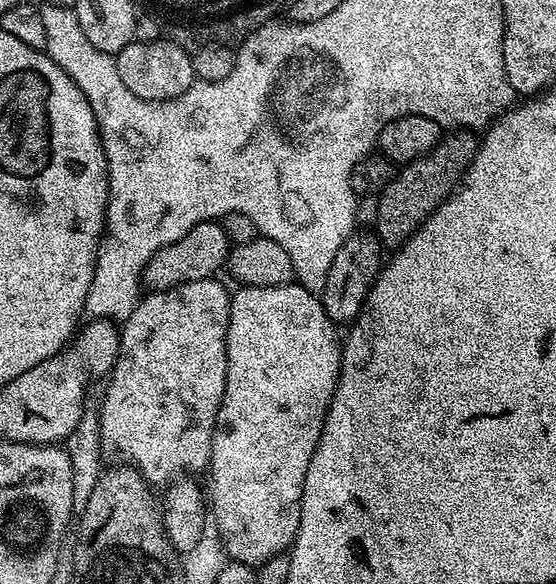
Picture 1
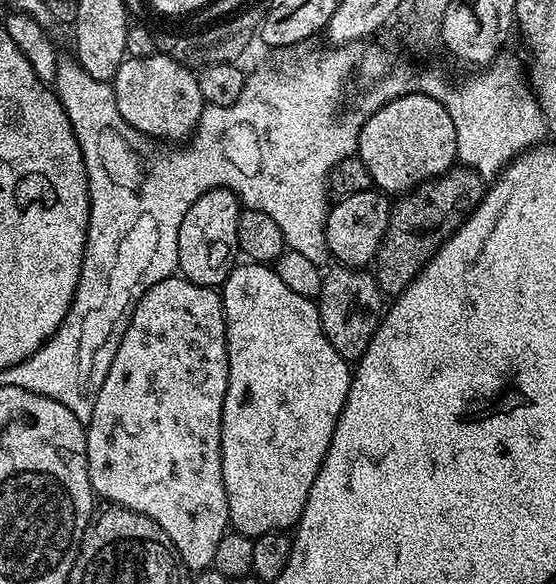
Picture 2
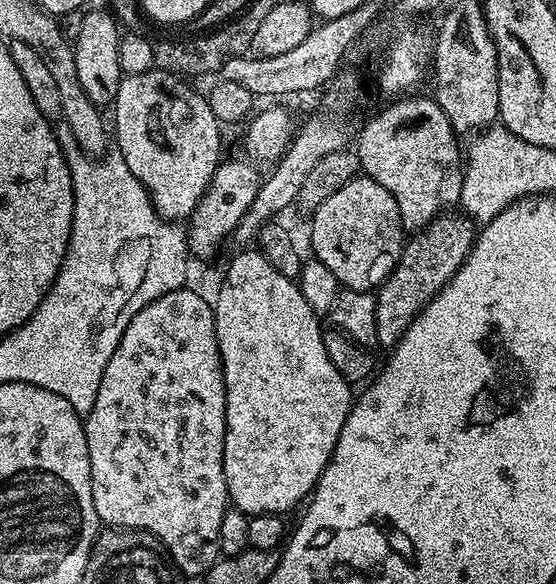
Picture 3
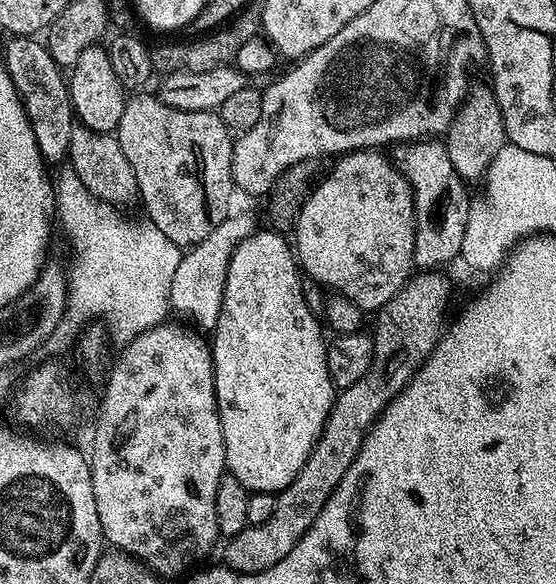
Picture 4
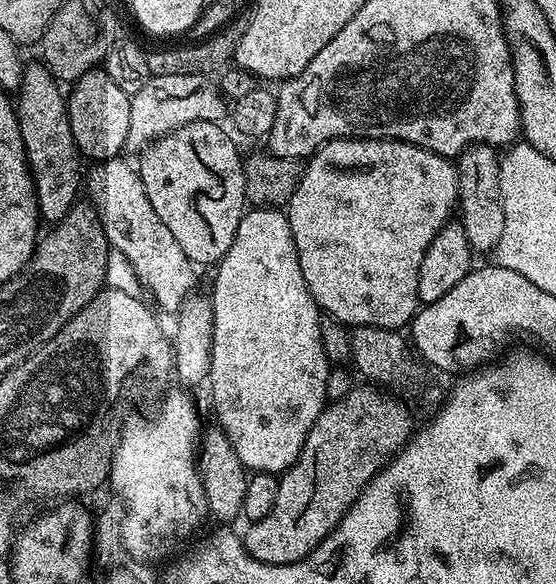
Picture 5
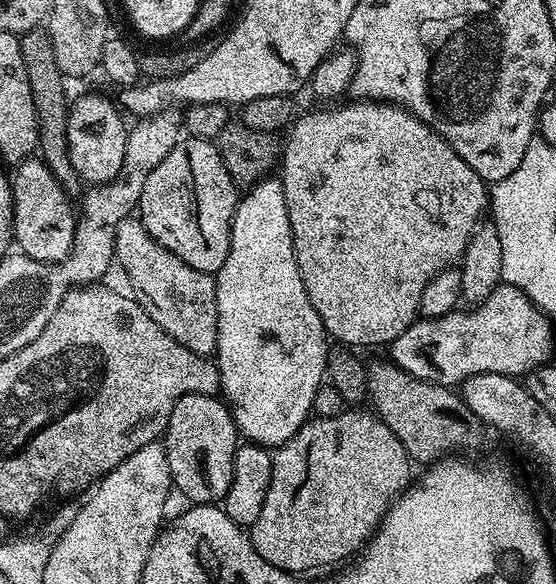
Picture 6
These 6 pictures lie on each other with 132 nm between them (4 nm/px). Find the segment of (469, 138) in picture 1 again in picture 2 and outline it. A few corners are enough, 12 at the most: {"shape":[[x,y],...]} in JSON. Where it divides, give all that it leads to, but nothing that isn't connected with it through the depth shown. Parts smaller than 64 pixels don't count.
{"shape":[[467,166],[401,195],[376,251],[385,297],[414,282],[484,200],[485,177]]}

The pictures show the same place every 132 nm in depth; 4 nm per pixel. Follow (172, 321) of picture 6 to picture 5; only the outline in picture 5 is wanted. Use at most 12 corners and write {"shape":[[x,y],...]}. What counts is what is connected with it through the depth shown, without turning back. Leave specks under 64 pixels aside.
{"shape":[[124,158],[86,172],[87,199],[161,313],[195,290],[197,265],[162,226]]}

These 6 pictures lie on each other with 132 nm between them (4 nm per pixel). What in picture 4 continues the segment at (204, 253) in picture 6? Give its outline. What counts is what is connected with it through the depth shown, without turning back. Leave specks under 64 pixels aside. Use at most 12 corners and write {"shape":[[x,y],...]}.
{"shape":[[157,95],[115,130],[152,227],[187,250],[230,215],[216,112]]}

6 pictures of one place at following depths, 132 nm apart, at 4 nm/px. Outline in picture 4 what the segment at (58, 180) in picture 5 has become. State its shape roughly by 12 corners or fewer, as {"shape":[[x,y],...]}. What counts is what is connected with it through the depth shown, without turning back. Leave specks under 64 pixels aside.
{"shape":[[12,36],[2,62],[42,158],[59,165],[78,124],[47,43]]}

